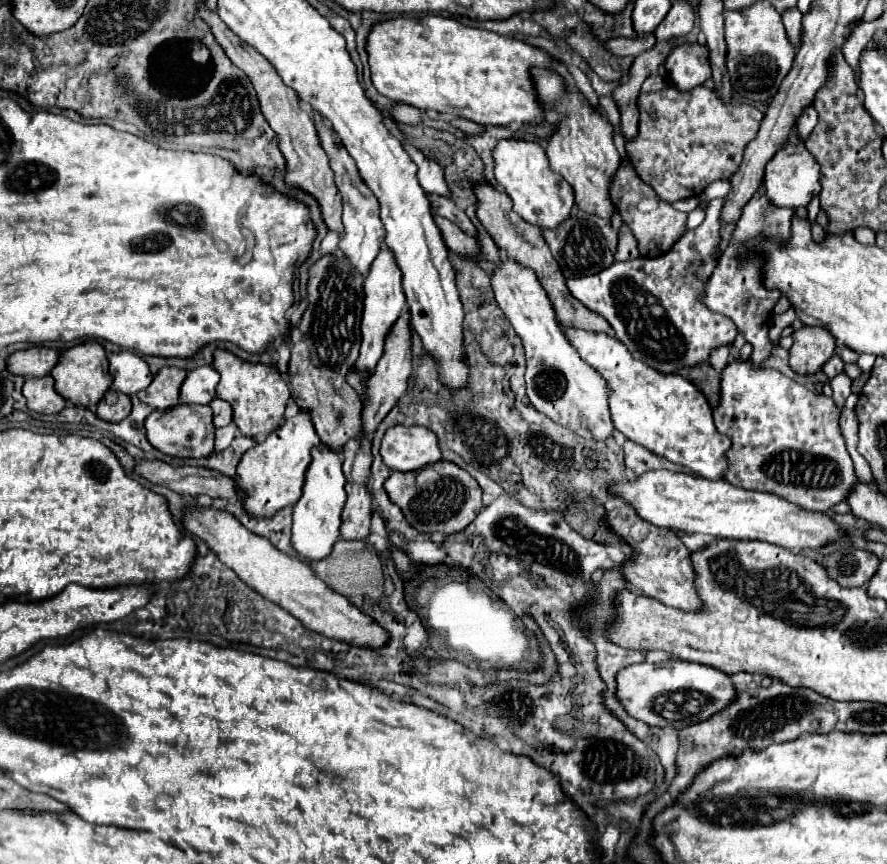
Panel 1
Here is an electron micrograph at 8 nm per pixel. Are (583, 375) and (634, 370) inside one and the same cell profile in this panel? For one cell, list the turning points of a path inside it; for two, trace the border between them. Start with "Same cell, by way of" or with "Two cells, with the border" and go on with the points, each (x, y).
Two cells, with the border (568, 339), (579, 353), (579, 356), (589, 366), (598, 370), (606, 380), (606, 383), (611, 387), (609, 402), (611, 412)

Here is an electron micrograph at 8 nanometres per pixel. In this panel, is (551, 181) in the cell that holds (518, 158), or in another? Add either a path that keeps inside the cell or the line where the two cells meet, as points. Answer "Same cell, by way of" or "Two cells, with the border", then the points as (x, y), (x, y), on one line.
Same cell, by way of (521, 168)

